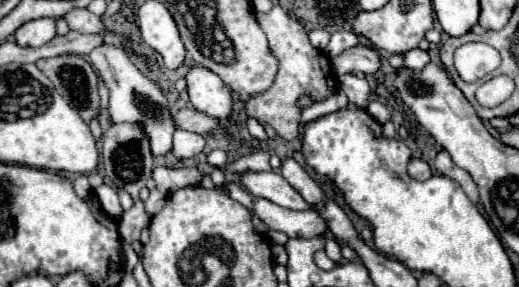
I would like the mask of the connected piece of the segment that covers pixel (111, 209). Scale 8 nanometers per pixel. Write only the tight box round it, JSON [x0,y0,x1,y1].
[94,185,122,219]

